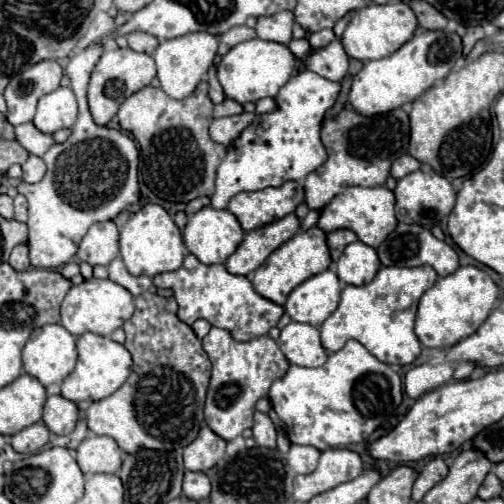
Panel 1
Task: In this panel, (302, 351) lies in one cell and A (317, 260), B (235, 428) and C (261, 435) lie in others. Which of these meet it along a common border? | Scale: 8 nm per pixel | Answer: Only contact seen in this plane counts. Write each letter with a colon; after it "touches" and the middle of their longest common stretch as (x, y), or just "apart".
A: apart
B: touches (281, 351)
C: apart

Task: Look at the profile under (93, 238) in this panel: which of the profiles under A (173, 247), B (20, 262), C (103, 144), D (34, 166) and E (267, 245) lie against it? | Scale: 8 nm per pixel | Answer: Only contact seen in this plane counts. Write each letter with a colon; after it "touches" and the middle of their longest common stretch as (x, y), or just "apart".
A: touches (117, 241)
B: apart
C: touches (87, 231)
D: apart
E: apart

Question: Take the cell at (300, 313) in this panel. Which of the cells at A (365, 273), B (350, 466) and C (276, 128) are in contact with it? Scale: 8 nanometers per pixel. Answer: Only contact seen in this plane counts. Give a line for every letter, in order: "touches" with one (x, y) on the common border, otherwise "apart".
A: touches (337, 275)
B: apart
C: apart

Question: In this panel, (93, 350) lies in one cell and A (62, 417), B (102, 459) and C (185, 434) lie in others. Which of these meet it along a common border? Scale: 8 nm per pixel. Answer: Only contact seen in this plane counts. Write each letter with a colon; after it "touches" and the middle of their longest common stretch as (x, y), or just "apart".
A: touches (67, 399)
B: apart
C: touches (125, 381)

